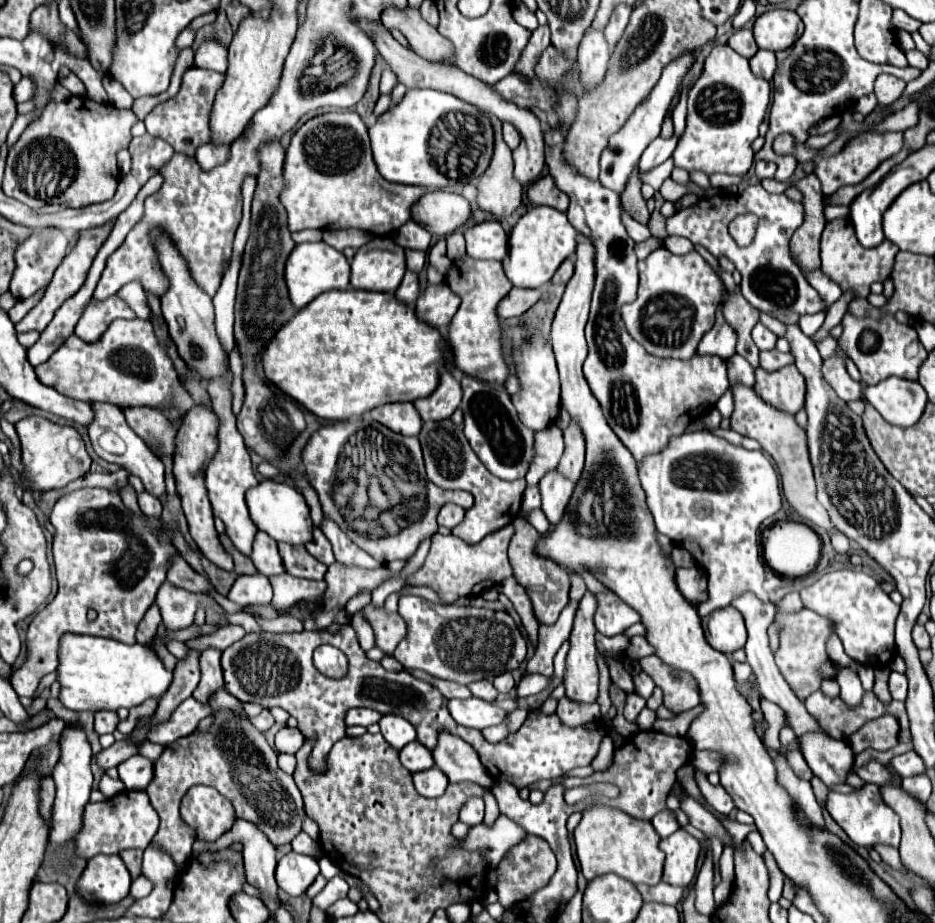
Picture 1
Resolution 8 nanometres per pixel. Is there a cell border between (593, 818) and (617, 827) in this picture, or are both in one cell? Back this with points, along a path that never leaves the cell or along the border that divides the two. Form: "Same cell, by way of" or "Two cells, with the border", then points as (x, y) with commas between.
Same cell, by way of (606, 822)

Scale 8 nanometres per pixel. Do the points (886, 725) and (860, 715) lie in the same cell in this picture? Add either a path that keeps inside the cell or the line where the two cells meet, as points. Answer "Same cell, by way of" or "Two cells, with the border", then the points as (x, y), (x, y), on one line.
Two cells, with the border (846, 739), (873, 718), (881, 717), (883, 714), (890, 714), (897, 718), (901, 727), (899, 742)

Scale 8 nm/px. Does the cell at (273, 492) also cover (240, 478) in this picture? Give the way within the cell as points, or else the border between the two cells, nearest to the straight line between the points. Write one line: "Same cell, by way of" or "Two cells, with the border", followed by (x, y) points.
Two cells, with the border (259, 481), (258, 485), (250, 487), (246, 491), (245, 496), (250, 517), (259, 530)

